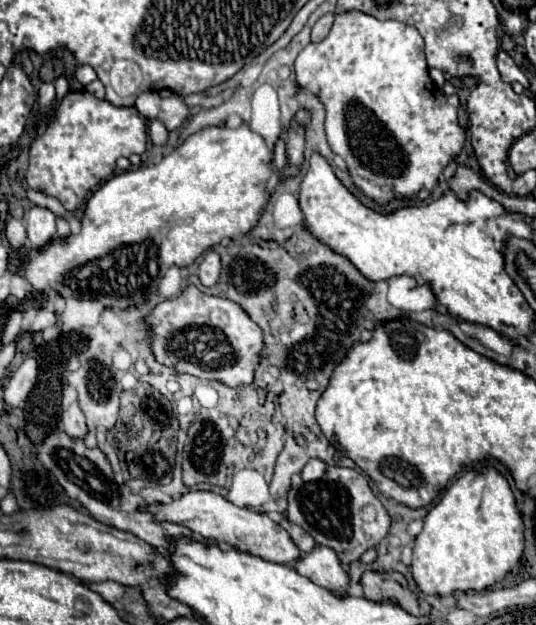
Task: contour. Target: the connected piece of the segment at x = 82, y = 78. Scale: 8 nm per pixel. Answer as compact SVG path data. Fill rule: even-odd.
M78 66L78 68L76 68L76 80L78 80L82 86L90 84L92 80L96 80L94 68L92 68L92 66Z

